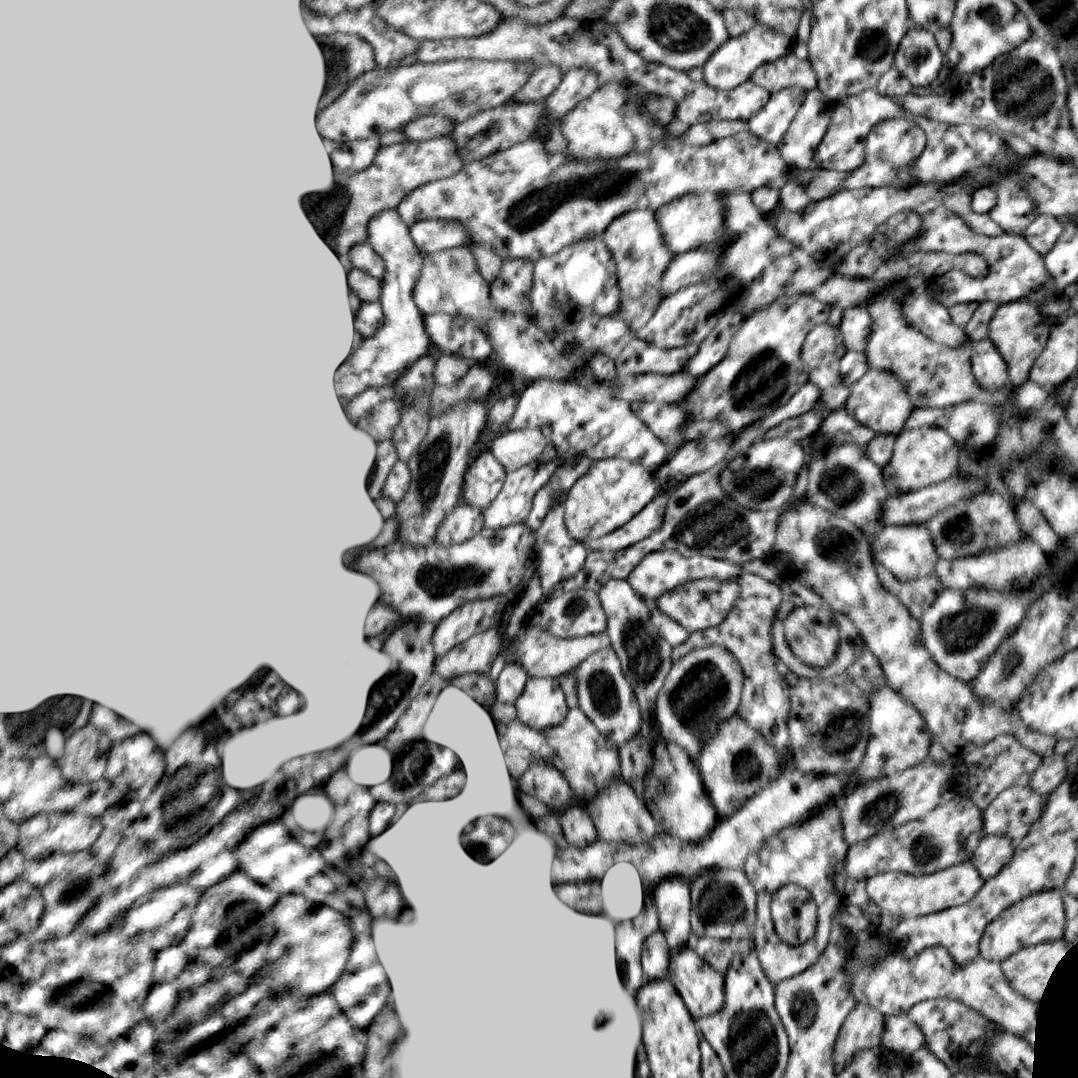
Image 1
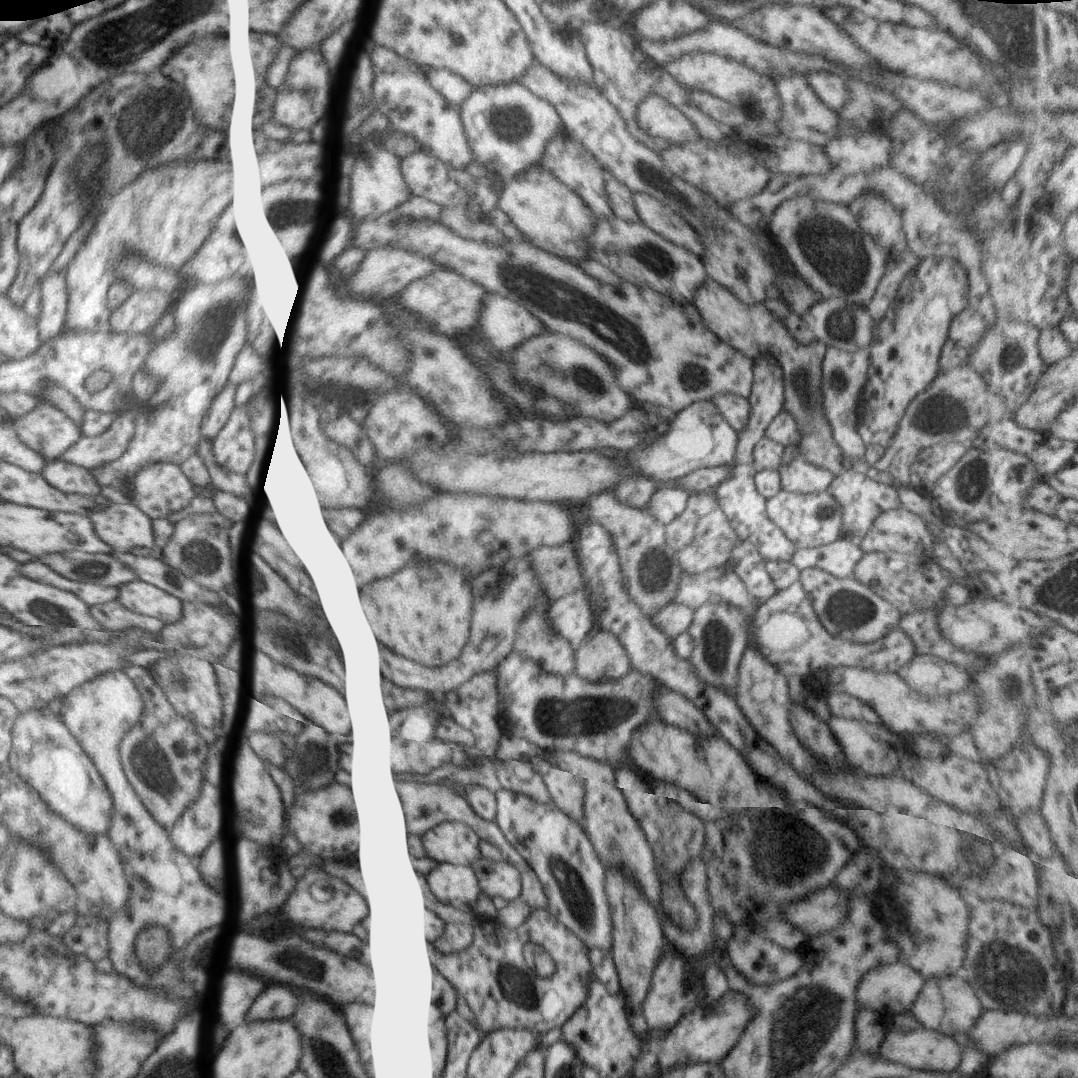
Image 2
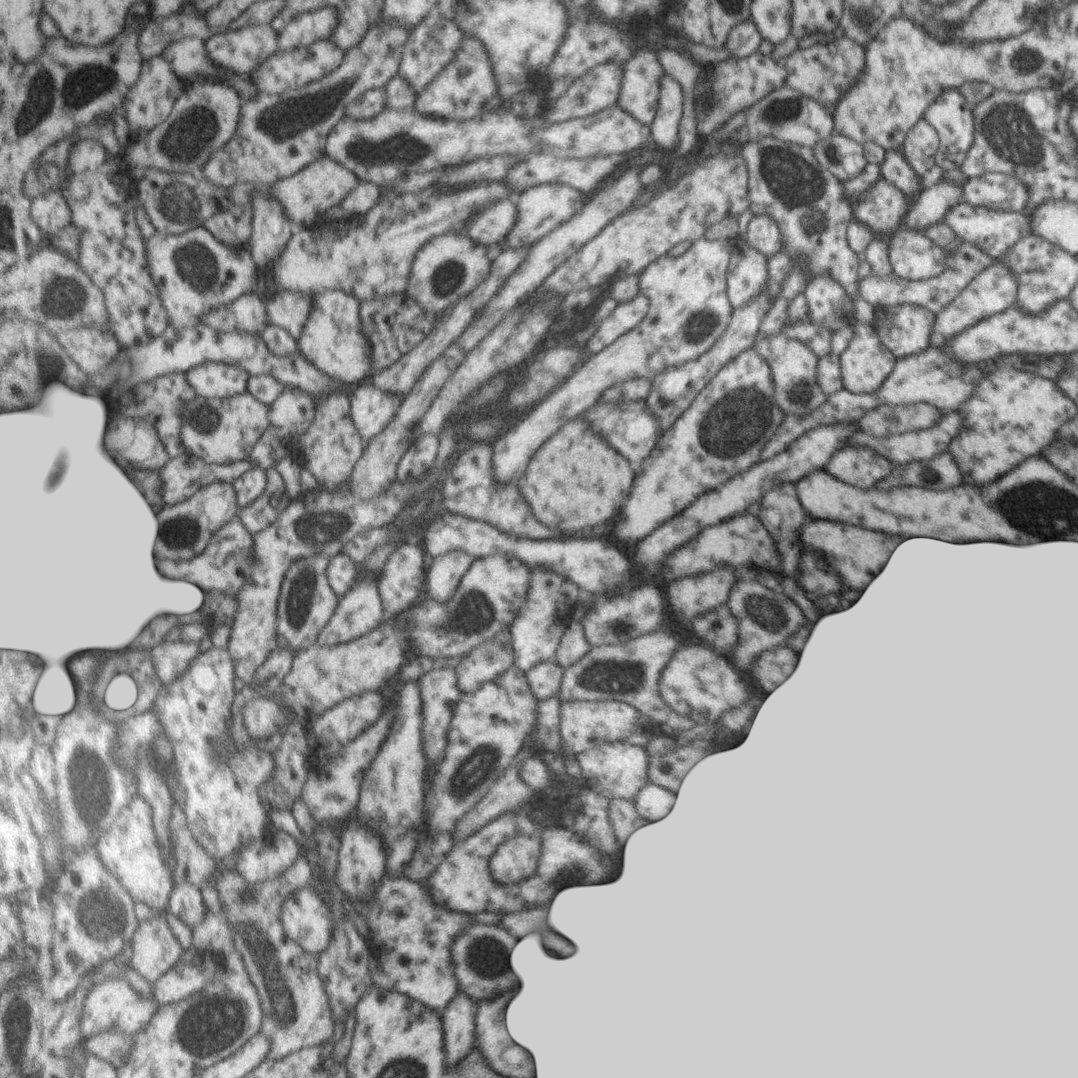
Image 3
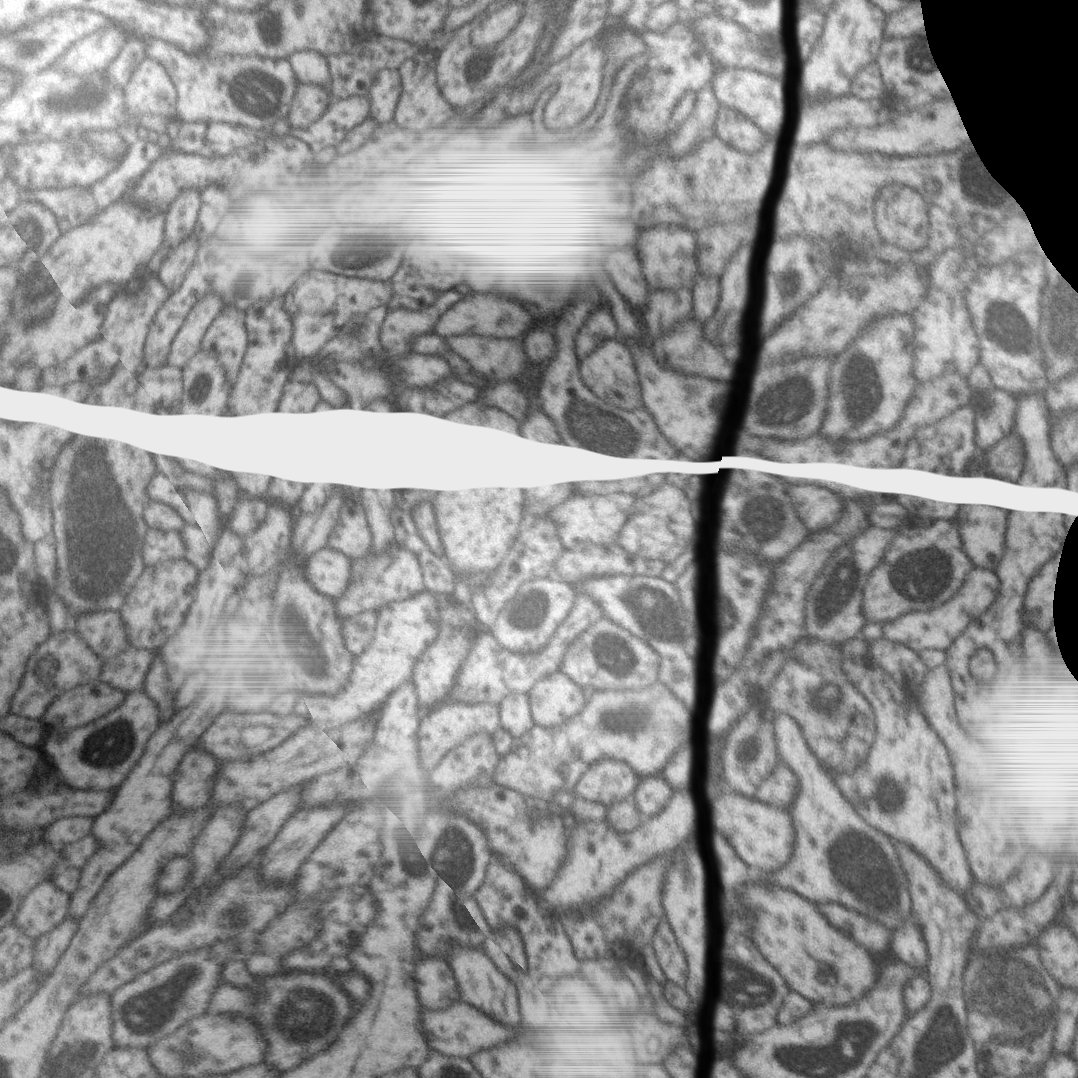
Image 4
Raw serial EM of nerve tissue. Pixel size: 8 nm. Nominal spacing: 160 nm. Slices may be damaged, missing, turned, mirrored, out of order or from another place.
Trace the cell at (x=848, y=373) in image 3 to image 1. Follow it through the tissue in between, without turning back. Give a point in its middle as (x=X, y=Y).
(x=922, y=457)

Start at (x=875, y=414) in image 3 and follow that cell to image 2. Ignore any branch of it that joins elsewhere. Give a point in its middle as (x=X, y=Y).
(x=101, y=569)

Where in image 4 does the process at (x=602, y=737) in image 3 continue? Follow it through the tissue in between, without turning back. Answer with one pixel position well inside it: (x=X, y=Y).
(x=557, y=697)

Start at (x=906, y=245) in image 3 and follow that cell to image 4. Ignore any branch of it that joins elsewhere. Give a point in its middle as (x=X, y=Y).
(x=763, y=97)

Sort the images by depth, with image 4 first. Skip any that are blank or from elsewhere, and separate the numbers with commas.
4, 1, 2, 3

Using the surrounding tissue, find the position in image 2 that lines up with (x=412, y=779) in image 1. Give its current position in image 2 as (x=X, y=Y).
(x=581, y=932)

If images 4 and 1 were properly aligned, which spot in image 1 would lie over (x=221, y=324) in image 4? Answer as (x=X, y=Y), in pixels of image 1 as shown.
(x=490, y=240)

